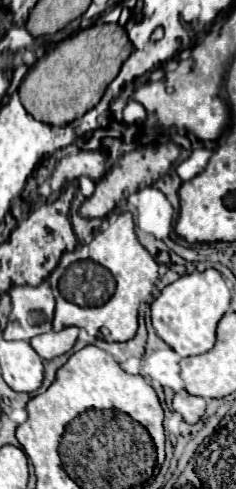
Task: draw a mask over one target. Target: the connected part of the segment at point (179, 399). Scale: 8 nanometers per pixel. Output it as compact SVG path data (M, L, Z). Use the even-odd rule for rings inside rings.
M180 391L174 395L174 401L172 401L172 407L176 413L180 413L184 417L186 423L194 425L198 423L202 417L204 417L204 409L206 409L206 401L204 399L198 399L186 391Z

